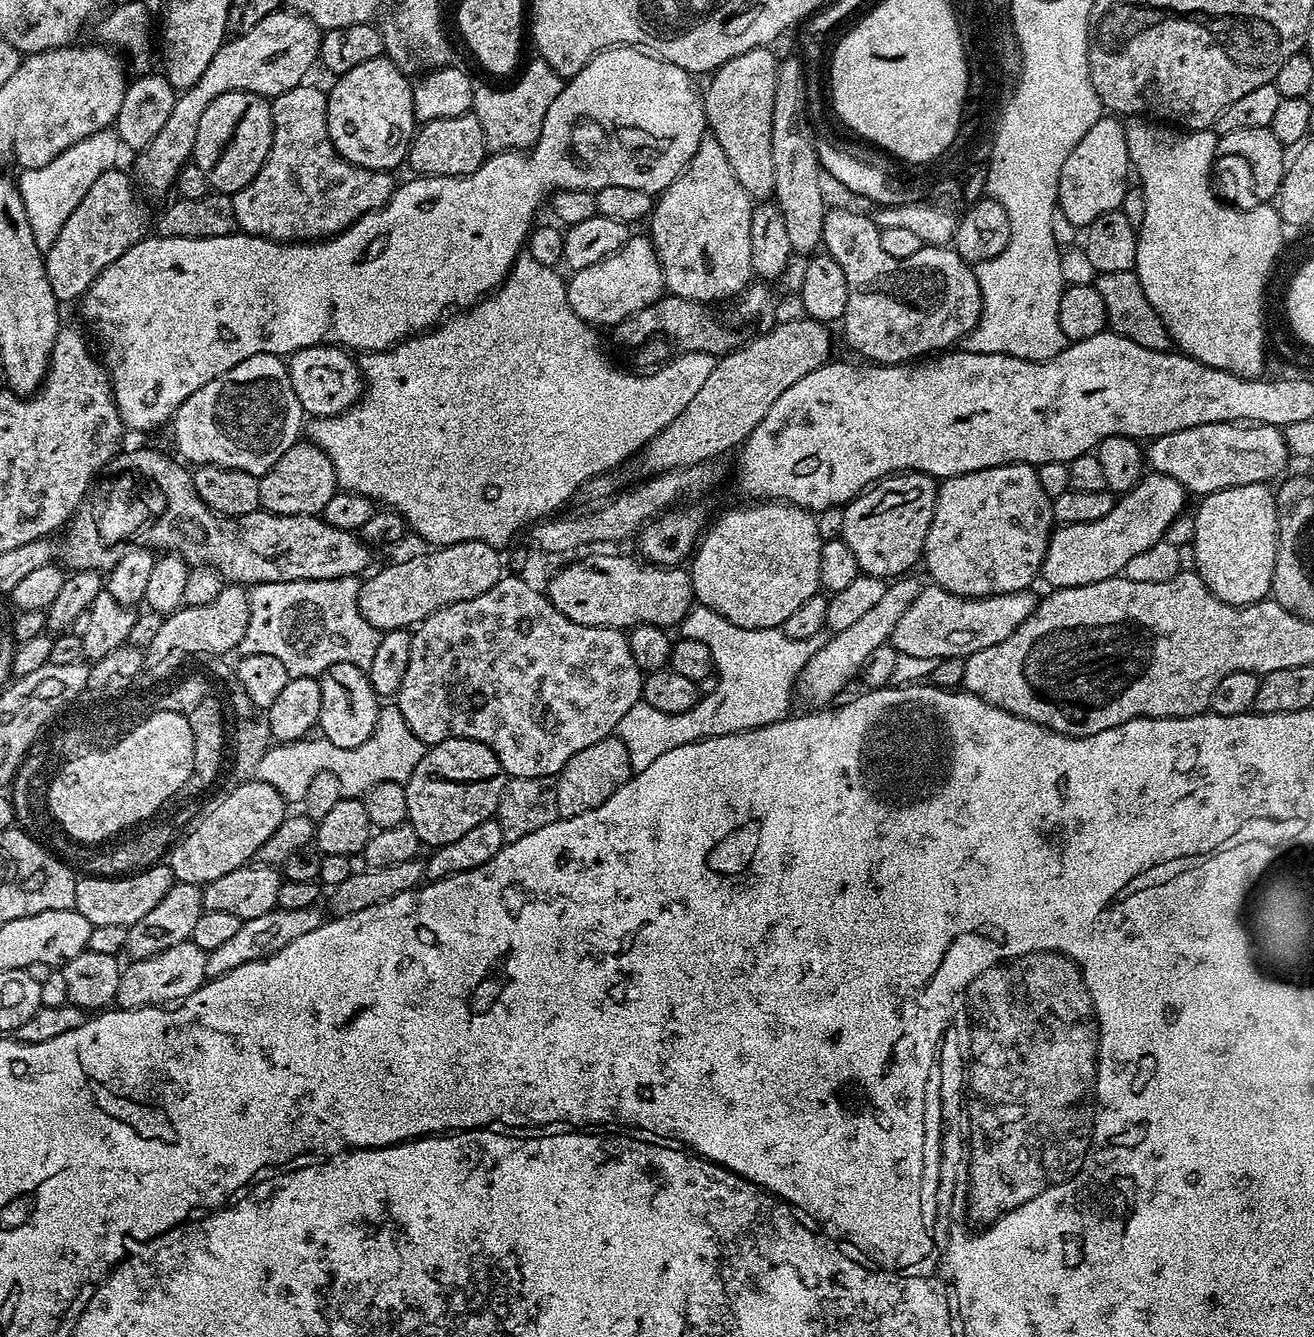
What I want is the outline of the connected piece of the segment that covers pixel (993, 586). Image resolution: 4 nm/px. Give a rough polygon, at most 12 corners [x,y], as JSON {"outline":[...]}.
{"outline":[[1030,464],[949,476],[922,568],[955,596],[1031,589],[1054,531]]}

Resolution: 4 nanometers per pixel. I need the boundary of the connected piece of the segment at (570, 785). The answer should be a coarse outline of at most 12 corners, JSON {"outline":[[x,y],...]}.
{"outline":[[615,734],[555,777],[560,816],[602,806],[632,775]]}

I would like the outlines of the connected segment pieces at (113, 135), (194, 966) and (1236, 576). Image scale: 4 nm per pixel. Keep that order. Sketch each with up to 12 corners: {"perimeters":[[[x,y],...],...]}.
{"perimeters":[[[115,127],[98,130],[19,173],[18,187],[41,252],[54,246],[84,194],[84,164],[115,168]],[[190,939],[125,963],[115,1007],[185,1000],[209,979]],[[1268,484],[1203,497],[1196,575],[1227,604],[1272,591],[1278,514]]]}

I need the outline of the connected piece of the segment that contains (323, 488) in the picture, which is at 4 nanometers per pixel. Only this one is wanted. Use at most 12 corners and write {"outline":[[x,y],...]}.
{"outline":[[297,442],[260,477],[260,506],[320,516],[338,490],[316,444]]}

